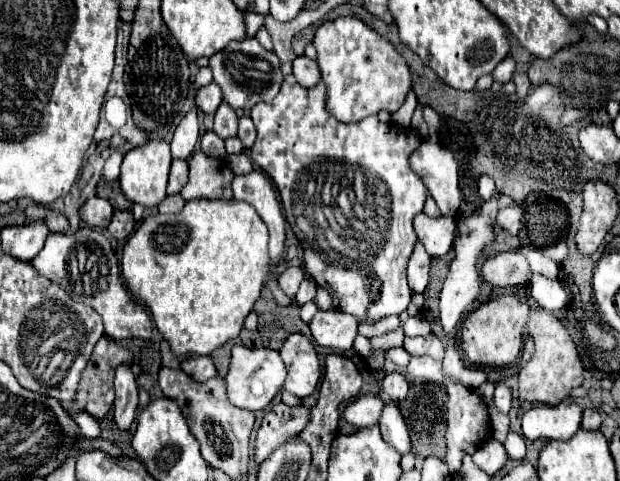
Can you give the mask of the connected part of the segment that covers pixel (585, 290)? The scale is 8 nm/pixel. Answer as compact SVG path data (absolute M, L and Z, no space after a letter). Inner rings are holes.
M565 238L565 242L567 242L567 246L569 246L569 256L563 260L563 270L569 274L569 276L573 276L573 280L575 280L575 284L579 286L579 294L581 294L581 298L583 298L583 302L587 302L587 308L591 308L591 292L593 292L593 288L591 288L591 276L593 276L593 268L595 268L595 264L597 264L597 260L601 258L601 254L603 254L603 248L599 248L593 256L589 256L589 258L583 258L579 252L577 252L577 248L575 248L575 244L573 244L573 240L567 240Z

